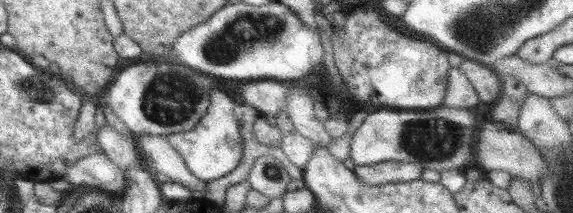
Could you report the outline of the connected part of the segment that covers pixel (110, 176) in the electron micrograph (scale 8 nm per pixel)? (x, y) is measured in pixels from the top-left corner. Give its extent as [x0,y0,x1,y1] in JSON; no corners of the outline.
[63,153,128,196]

